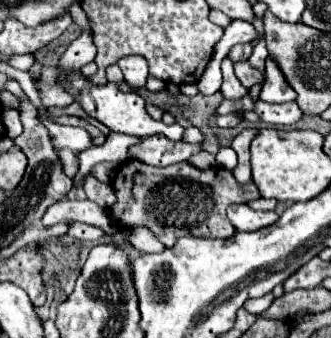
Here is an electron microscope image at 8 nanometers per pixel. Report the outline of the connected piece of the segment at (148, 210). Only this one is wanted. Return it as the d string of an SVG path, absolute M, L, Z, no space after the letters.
M130 160L116 172L112 188L118 196L118 202L110 208L110 218L116 226L134 228L146 224L166 248L172 248L182 236L230 238L236 228L226 218L226 208L230 204L248 204L260 198L256 184L238 184L234 174L220 166L202 172L190 164L154 168L138 160Z

